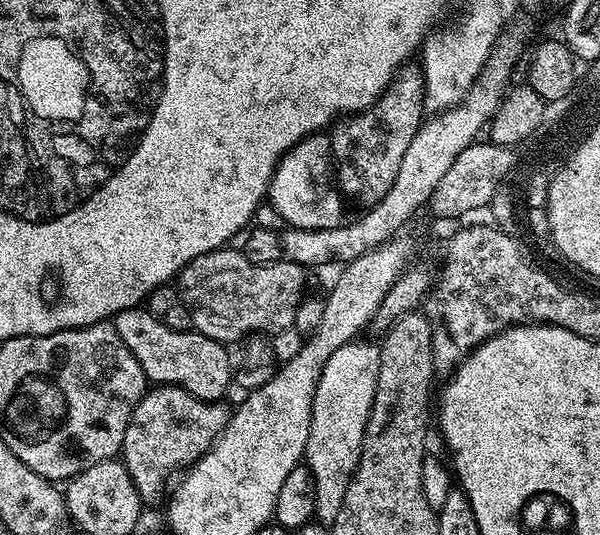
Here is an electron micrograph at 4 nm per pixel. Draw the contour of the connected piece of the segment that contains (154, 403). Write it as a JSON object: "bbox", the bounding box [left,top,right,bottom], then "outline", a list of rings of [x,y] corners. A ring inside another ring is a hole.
{"bbox":[119,385,231,501],"outline":[[[157,385],[149,390],[153,391],[146,390],[131,413],[119,452],[127,473],[131,473],[131,481],[135,481],[135,489],[145,501],[159,498],[173,474],[176,476],[212,449],[215,440],[225,432],[231,414],[224,402],[208,403],[181,387]]]}

